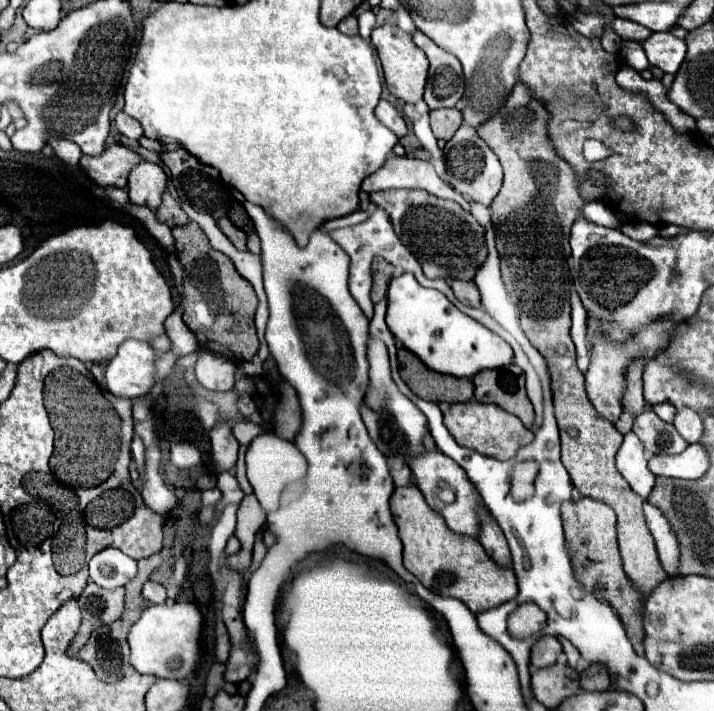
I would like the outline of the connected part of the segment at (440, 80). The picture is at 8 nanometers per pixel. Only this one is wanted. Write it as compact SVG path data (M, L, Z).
M418 29L412 33L412 41L430 59L424 101L428 103L430 109L454 107L464 93L464 75L460 61L452 53L440 49L432 39L422 35Z

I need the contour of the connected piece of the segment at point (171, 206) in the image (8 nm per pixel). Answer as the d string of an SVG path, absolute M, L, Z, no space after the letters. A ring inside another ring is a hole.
M168 191L164 193L164 201L162 201L162 205L158 207L156 215L158 215L158 219L160 219L160 221L168 223L170 227L186 225L186 223L188 223L186 213L184 213L184 211L182 211L182 207L172 199L172 195L170 195Z

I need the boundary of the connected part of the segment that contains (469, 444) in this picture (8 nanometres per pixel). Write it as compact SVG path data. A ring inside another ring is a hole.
M478 401L450 405L450 409L444 413L444 425L450 431L450 435L456 439L458 445L466 449L474 449L482 455L488 455L500 461L512 459L520 447L528 445L534 439L534 433L526 429L516 415L510 415L498 405L484 405Z

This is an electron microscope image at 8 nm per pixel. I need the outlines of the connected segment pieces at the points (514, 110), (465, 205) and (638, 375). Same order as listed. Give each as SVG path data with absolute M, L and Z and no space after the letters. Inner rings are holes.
M518 81L498 113L476 129L504 167L504 185L490 205L490 211L494 209L492 225L496 231L502 281L508 293L518 299L522 331L548 361L562 439L562 463L580 495L598 499L616 511L624 571L646 597L668 575L660 565L654 539L644 521L644 499L630 489L614 463L614 455L622 445L622 435L610 421L598 417L586 397L584 375L576 367L576 351L570 339L570 287L566 259L570 257L570 227L582 215L582 205L586 201L580 195L580 181L576 179L574 167L554 151L548 135L548 119L550 113L546 105L536 99L522 81ZM570 425L578 429L576 437L566 433Z
M392 155L384 163L382 169L378 169L370 177L366 177L364 183L362 183L362 189L366 193L394 189L394 187L402 187L402 189L426 189L428 193L432 193L436 197L442 197L442 199L452 199L452 201L460 203L462 209L470 211L470 203L458 191L454 191L448 183L444 183L436 175L432 163L428 163L428 161L410 159L406 155L402 155L402 157Z
M634 359L632 365L628 365L626 369L626 387L624 387L624 395L622 395L622 409L632 413L634 417L638 413L644 411L644 397L642 397L642 369L644 369L644 361L642 359Z

